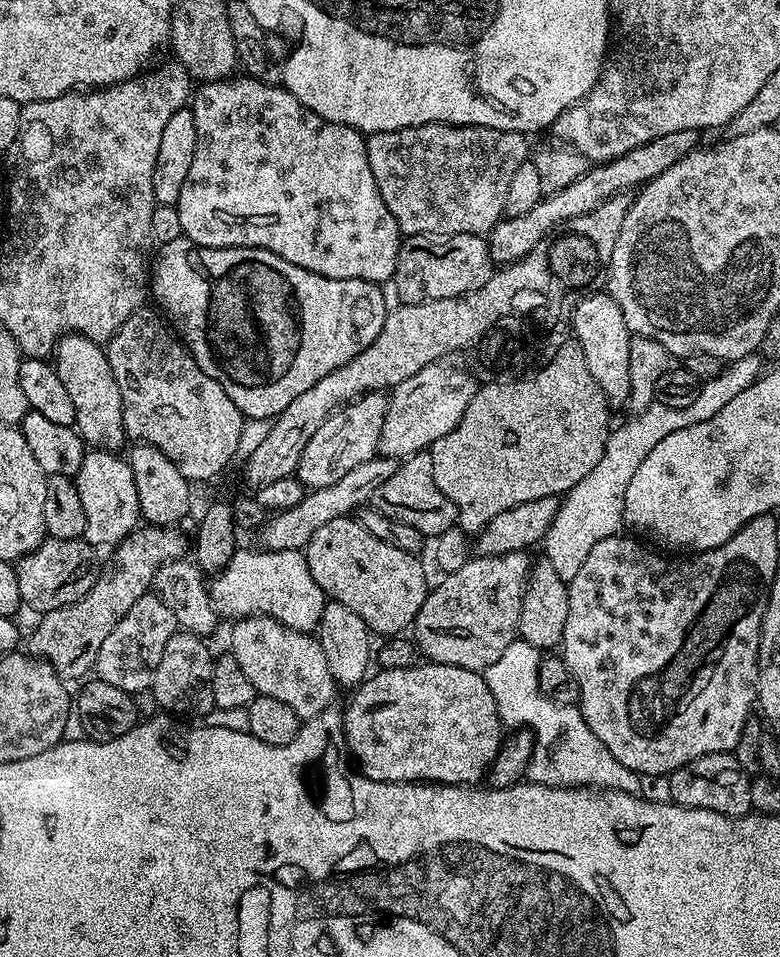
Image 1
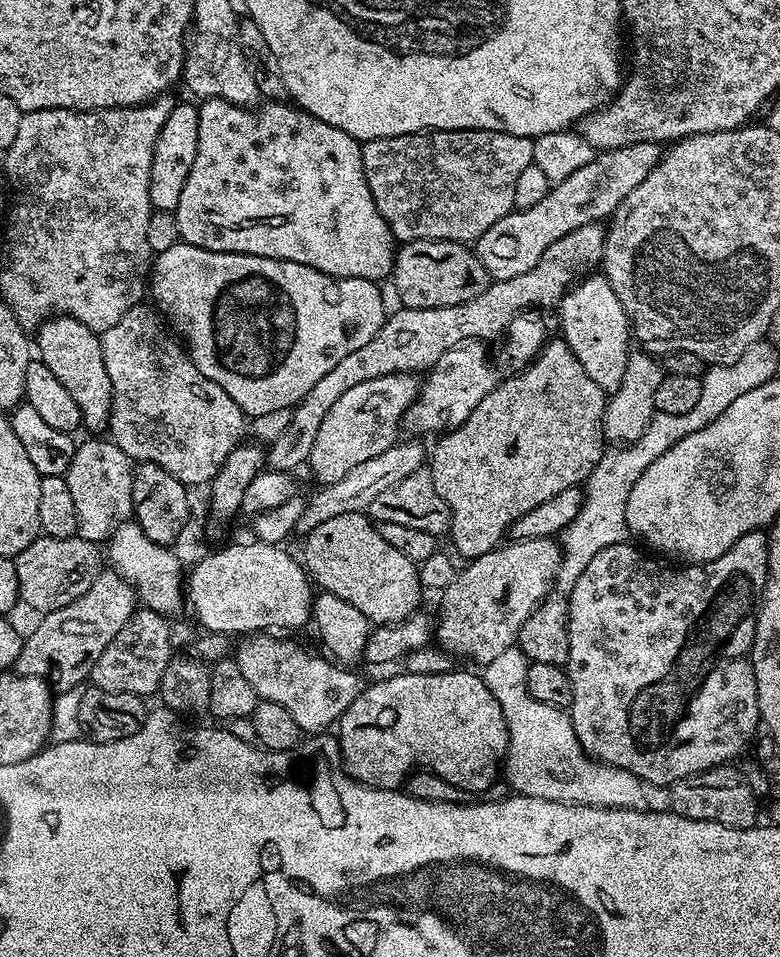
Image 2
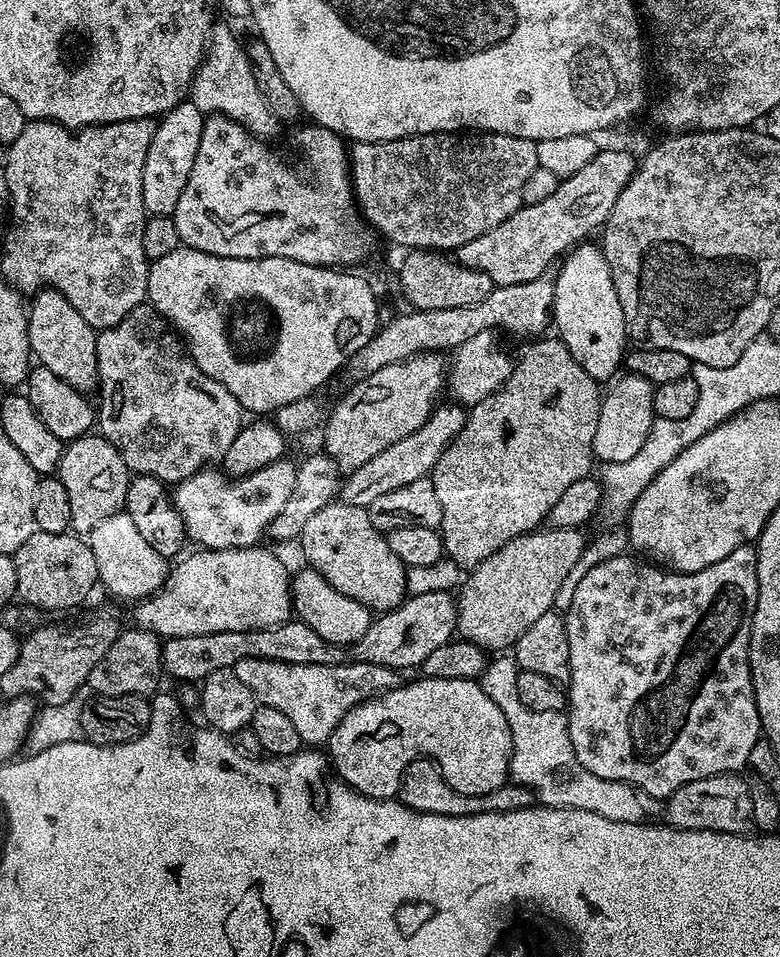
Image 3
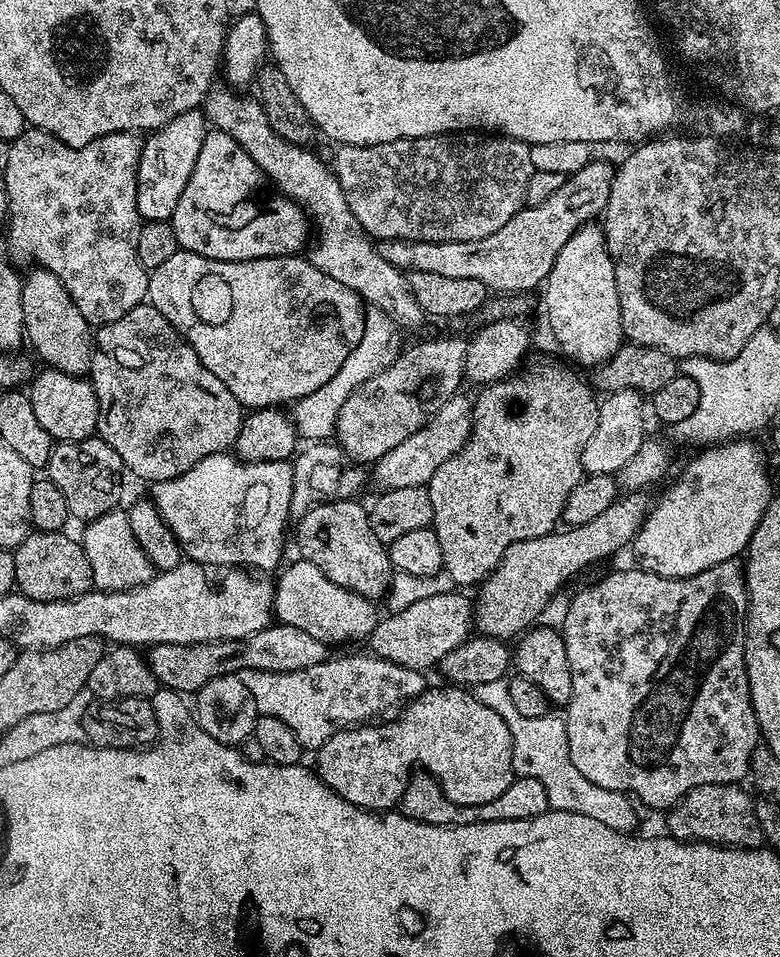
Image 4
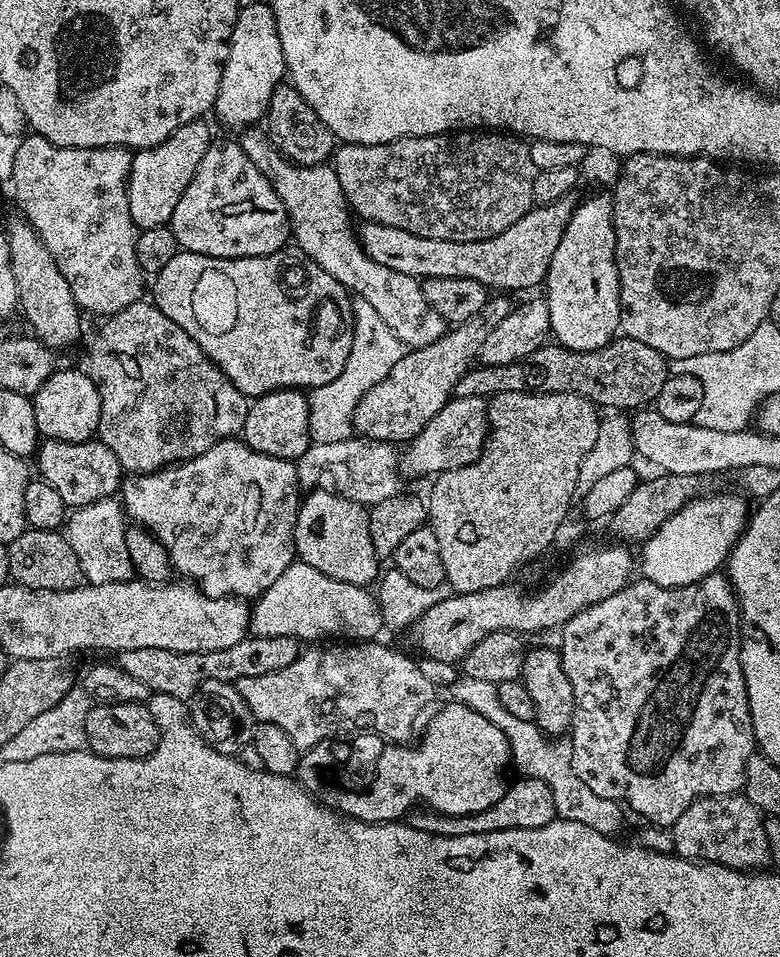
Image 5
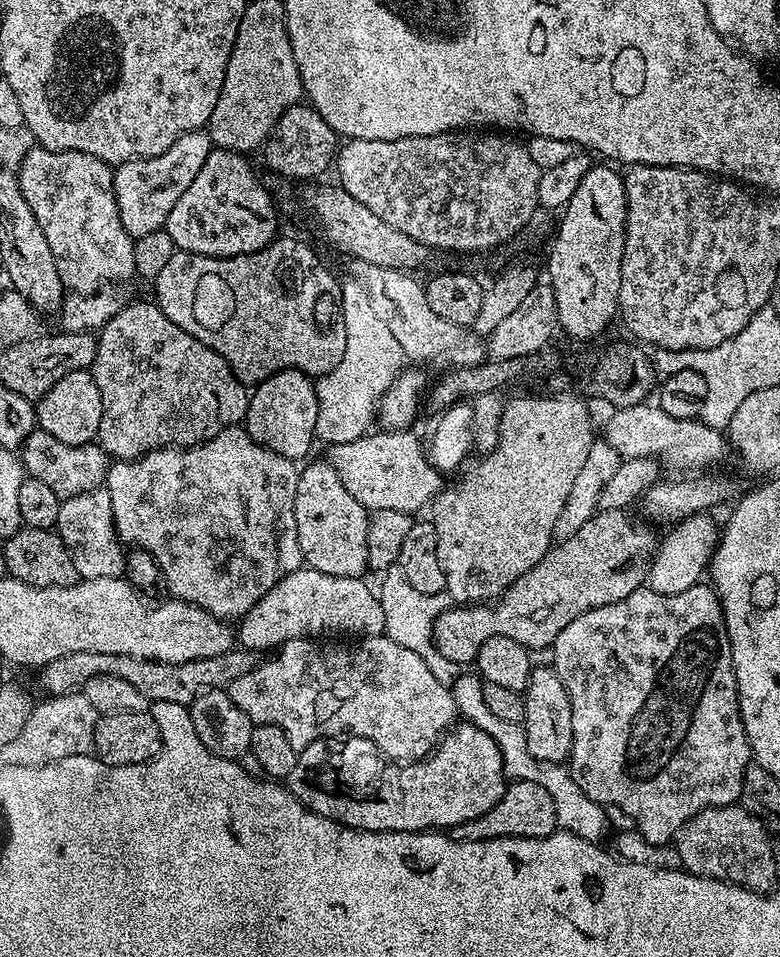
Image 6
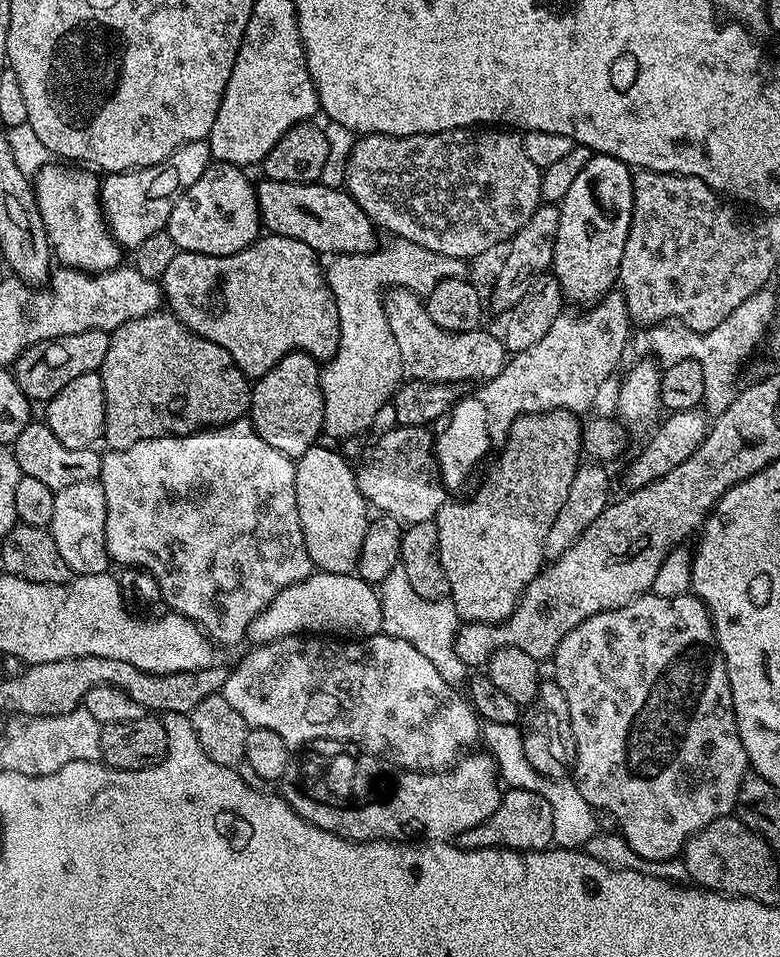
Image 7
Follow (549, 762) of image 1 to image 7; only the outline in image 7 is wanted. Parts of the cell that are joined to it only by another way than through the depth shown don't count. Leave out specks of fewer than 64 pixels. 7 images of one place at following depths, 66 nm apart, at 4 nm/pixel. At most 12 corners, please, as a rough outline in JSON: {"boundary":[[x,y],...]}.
{"boundary":[[492,721],[482,744],[508,788],[550,802],[555,847],[583,849],[597,809],[571,779],[530,766],[524,733]]}

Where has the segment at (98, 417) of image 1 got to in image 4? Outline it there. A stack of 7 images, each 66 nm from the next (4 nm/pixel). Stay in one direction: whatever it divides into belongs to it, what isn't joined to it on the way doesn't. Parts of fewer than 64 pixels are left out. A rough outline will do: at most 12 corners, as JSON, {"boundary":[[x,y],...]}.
{"boundary":[[23,277],[27,343],[50,368],[84,376],[94,328],[66,286]]}

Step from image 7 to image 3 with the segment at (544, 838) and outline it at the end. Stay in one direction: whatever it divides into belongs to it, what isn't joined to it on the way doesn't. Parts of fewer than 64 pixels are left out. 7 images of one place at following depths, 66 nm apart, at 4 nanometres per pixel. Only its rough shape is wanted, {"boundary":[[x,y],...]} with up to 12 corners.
{"boundary":[[433,760],[410,762],[400,803],[415,812],[469,816],[531,808],[528,788],[458,794]]}

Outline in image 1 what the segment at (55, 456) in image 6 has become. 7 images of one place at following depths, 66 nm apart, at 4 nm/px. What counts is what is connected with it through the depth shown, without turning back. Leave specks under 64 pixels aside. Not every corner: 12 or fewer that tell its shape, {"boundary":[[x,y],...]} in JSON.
{"boundary":[[85,451],[83,539],[115,546],[142,520],[123,455]]}

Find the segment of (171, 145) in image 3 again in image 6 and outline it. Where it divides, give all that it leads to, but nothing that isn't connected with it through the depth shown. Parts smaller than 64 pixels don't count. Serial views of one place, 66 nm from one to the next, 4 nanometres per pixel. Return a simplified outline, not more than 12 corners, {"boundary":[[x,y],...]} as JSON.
{"boundary":[[187,132],[162,154],[115,165],[132,237],[167,225],[213,147]]}

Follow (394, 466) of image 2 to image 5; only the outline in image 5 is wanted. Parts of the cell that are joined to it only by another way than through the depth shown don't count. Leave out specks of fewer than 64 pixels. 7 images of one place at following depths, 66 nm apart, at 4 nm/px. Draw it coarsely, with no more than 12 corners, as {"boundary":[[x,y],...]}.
{"boundary":[[448,400],[403,449],[405,476],[472,464],[487,401]]}

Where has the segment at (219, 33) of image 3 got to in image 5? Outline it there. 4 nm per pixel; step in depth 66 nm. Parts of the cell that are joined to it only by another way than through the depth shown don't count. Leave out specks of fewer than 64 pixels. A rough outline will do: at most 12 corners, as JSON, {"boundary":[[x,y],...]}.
{"boundary":[[260,126],[238,143],[291,239],[370,302],[405,349],[446,322],[415,276],[362,250],[331,163],[287,160]]}

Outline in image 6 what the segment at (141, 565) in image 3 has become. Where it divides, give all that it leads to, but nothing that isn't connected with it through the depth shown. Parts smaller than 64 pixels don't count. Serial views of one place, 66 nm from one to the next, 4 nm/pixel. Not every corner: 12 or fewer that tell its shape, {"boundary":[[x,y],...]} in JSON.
{"boundary":[[107,487],[63,501],[60,533],[80,580],[123,577]]}

